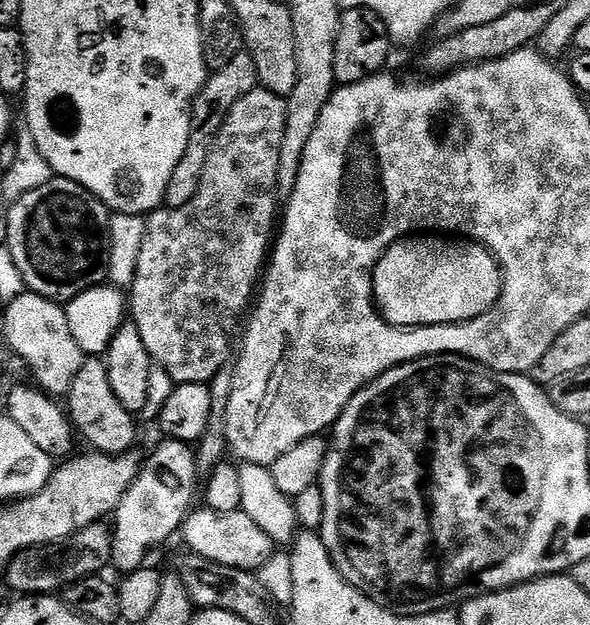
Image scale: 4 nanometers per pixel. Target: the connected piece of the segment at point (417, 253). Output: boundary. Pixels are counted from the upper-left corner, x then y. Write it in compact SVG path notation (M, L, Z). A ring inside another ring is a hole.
M432 232L392 243L390 253L386 252L378 259L372 272L372 297L376 309L392 326L473 322L495 307L501 289L501 263L485 246L475 240L437 236ZM388 274L400 274L400 278L388 278Z

